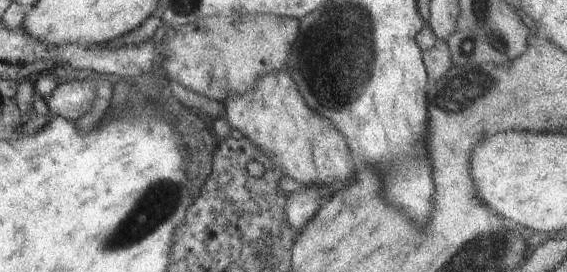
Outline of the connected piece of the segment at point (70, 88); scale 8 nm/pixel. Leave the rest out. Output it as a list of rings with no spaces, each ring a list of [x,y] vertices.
[[[89,80],[65,81],[56,86],[44,101],[50,115],[75,121],[92,108],[95,97],[95,82]]]

